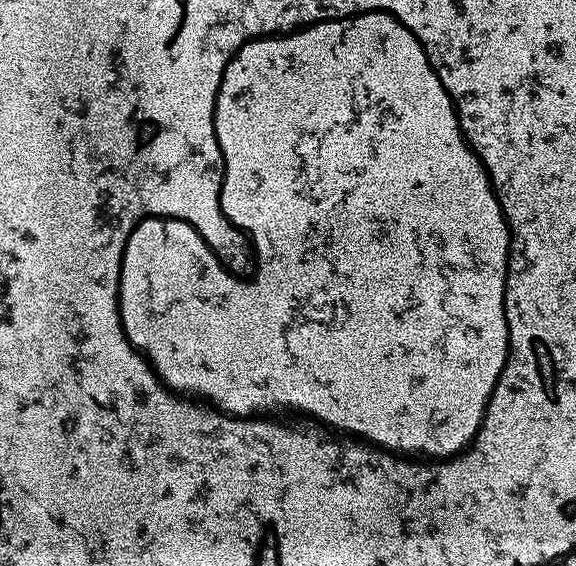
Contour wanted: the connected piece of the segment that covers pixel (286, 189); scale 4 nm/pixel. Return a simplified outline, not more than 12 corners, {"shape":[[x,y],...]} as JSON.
{"shape":[[348,53],[125,337],[225,415],[476,440],[510,234],[440,77]]}

